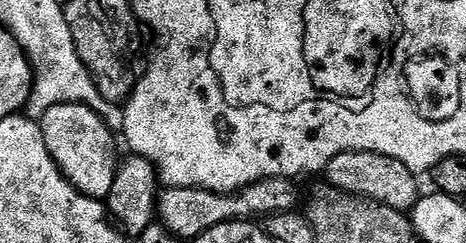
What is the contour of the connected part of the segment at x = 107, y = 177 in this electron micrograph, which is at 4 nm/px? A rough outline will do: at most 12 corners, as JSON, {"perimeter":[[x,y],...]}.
{"perimeter":[[53,106],[46,148],[83,196],[105,200],[116,135],[92,109]]}

